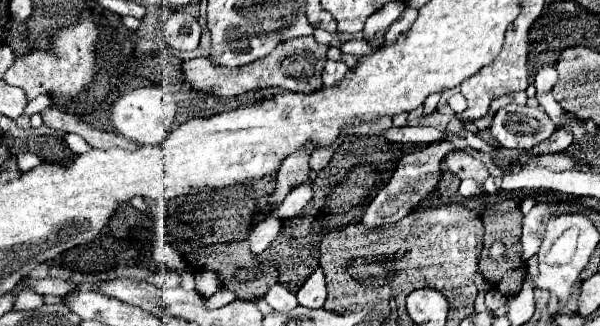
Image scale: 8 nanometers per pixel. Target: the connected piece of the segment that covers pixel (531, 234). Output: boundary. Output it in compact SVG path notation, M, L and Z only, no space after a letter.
M538 203L524 217L524 227L522 227L522 237L520 237L520 257L522 257L522 261L528 261L540 249L540 239L542 239L542 233L544 233L542 215L548 207L552 207L552 205L550 203Z

